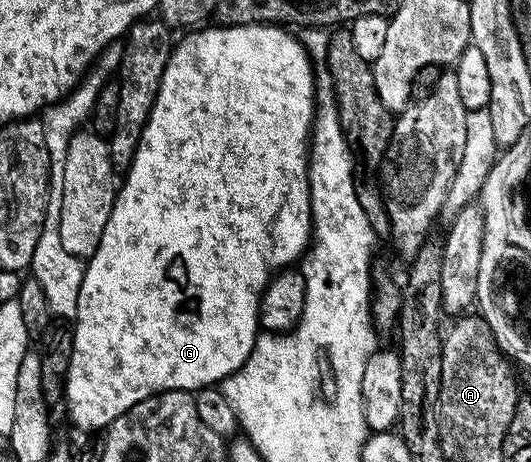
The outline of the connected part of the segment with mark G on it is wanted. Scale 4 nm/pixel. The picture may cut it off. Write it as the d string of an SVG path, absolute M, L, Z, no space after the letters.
M219 25L215 29L199 27L194 31L188 32L183 42L176 44L171 50L171 58L161 75L157 86L157 93L161 100L155 104L155 118L153 124L147 125L148 134L145 142L141 143L139 153L133 159L133 163L125 170L124 179L118 186L113 211L109 215L109 223L105 223L105 232L101 235L101 243L97 243L97 251L86 262L83 278L81 279L81 295L77 299L77 315L73 319L73 355L69 363L67 372L67 384L65 386L65 406L67 413L71 416L71 421L79 429L99 429L106 430L108 425L125 411L129 411L137 403L141 403L146 397L152 397L155 393L164 393L167 389L185 389L188 391L198 391L207 386L218 386L233 371L237 371L249 359L253 351L253 343L259 336L259 295L265 291L265 287L270 283L271 278L281 269L294 266L306 254L307 246L311 244L311 196L309 195L309 146L311 144L311 126L315 124L315 66L311 63L311 57L307 53L302 40L295 37L294 32L278 25Z

